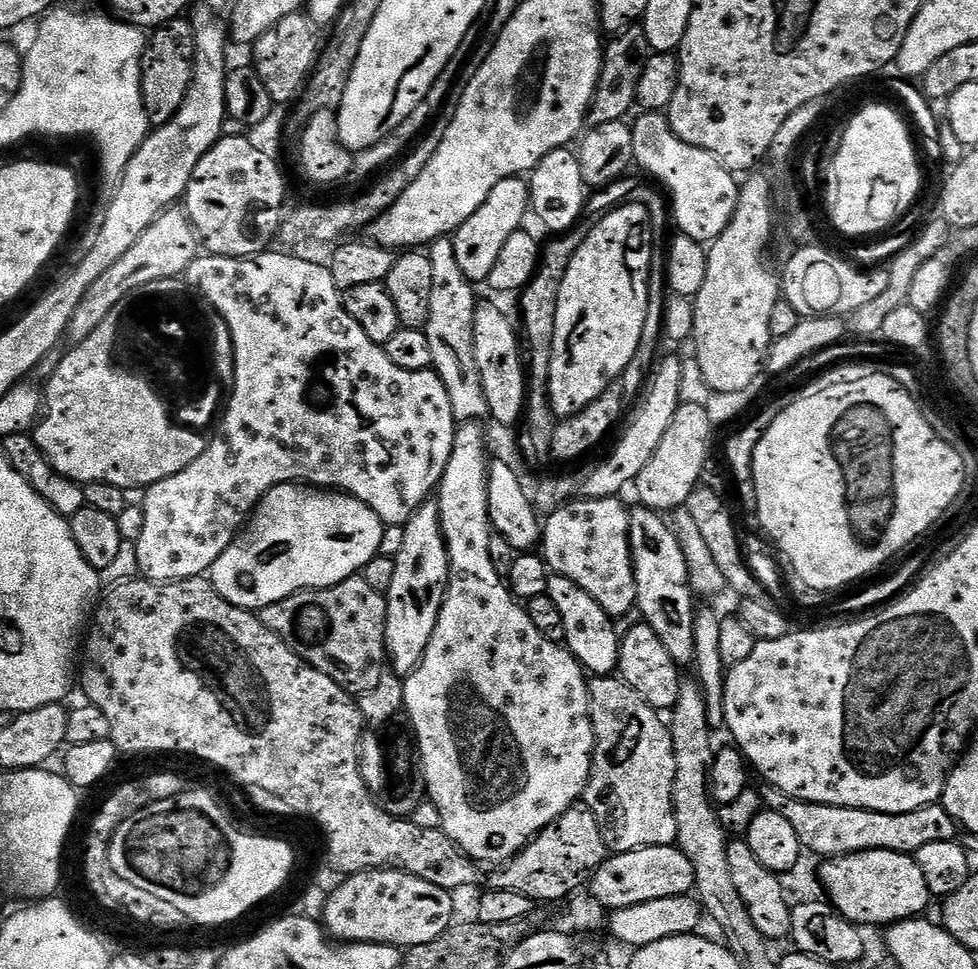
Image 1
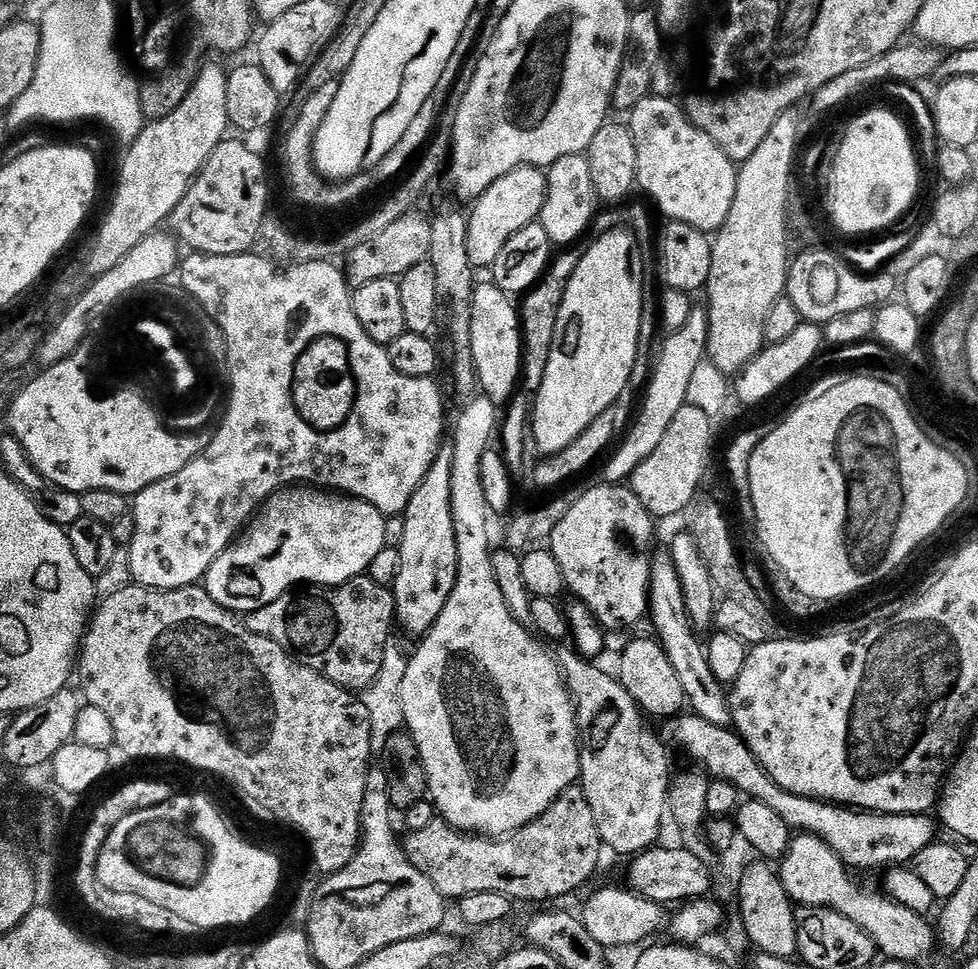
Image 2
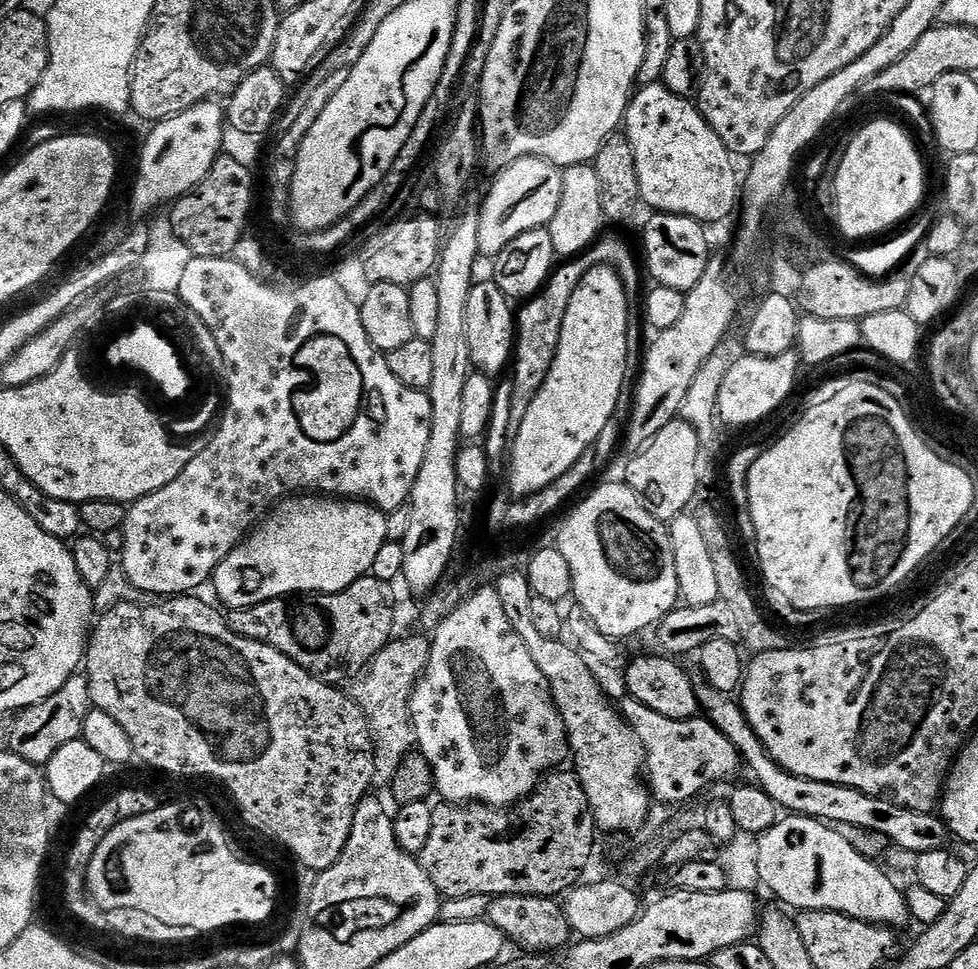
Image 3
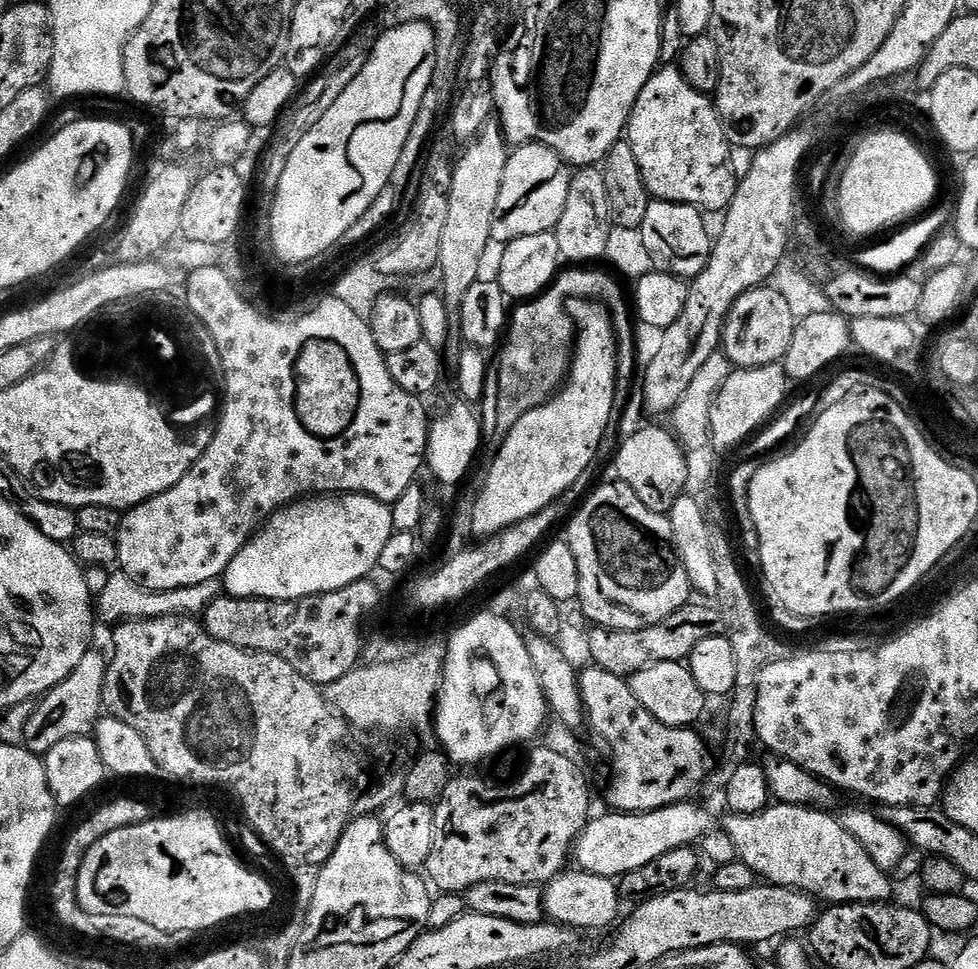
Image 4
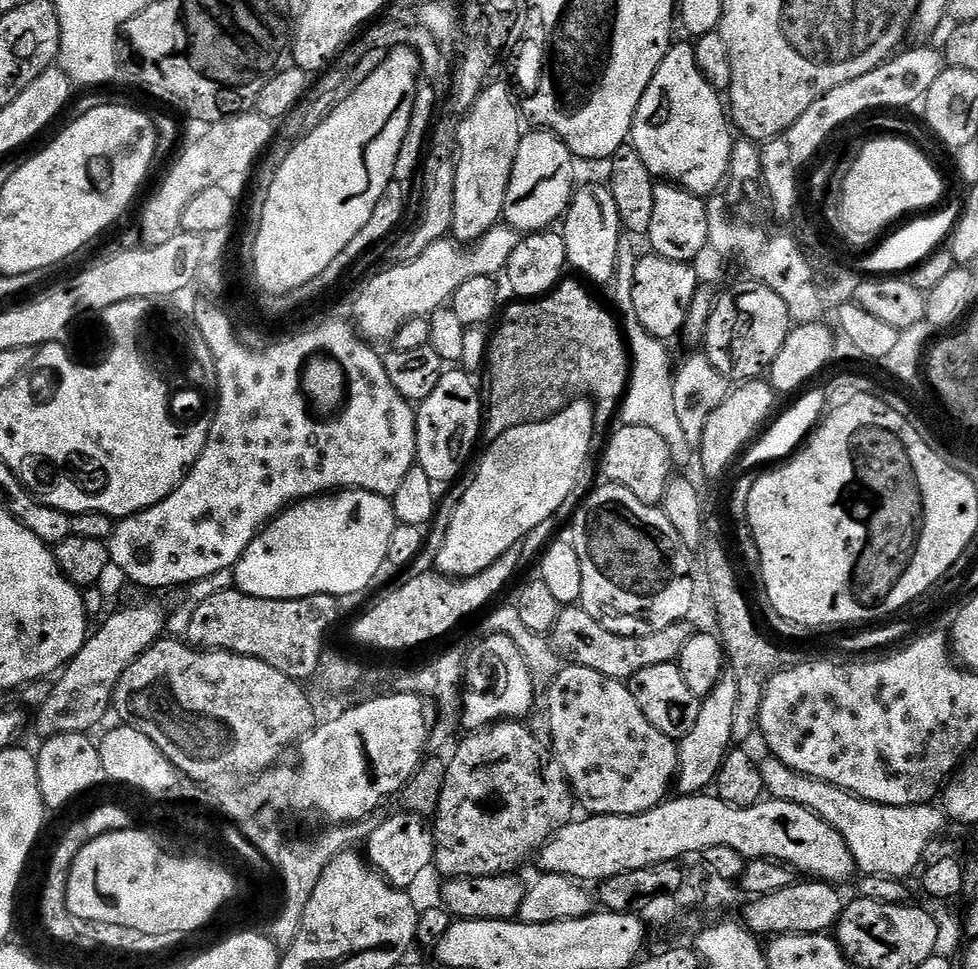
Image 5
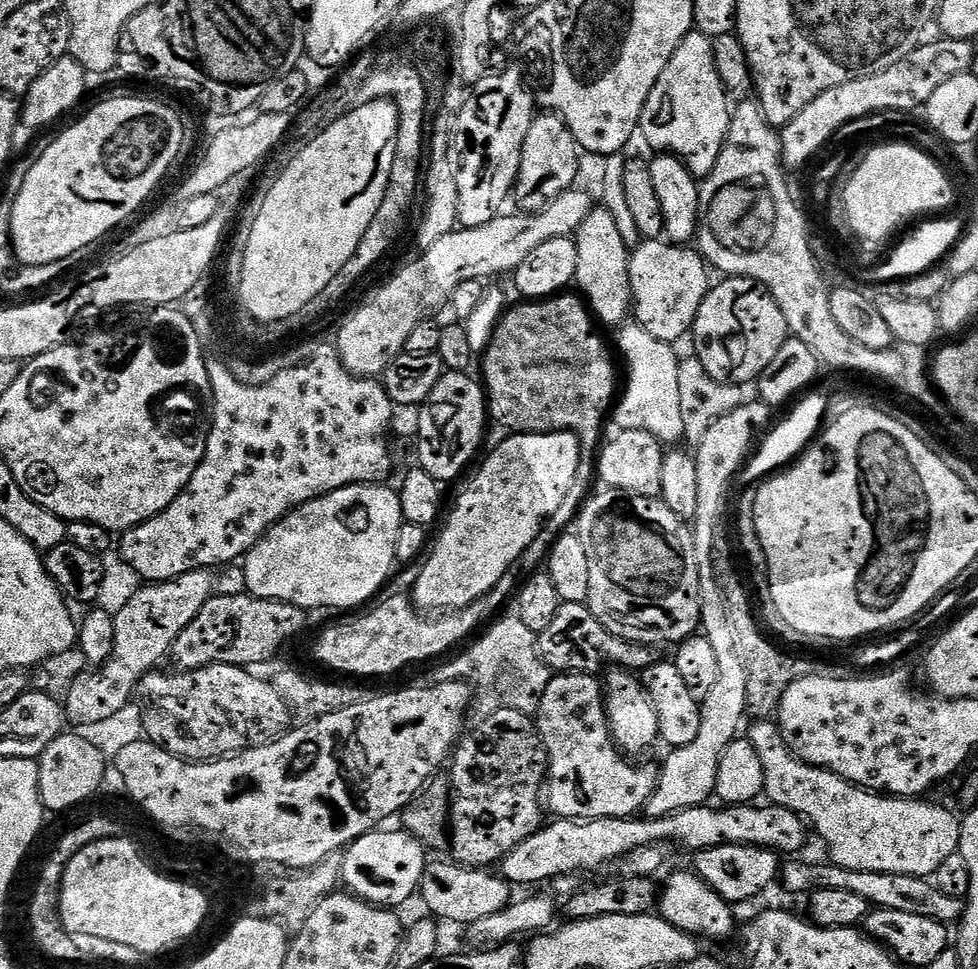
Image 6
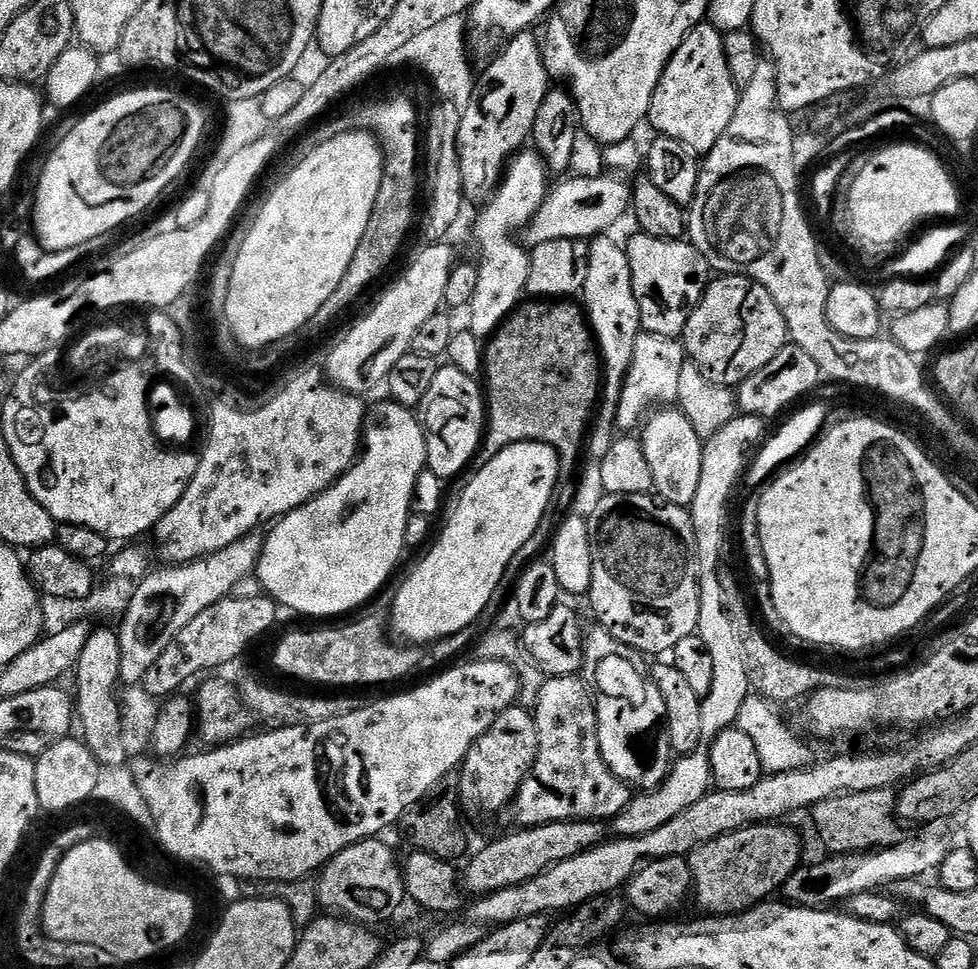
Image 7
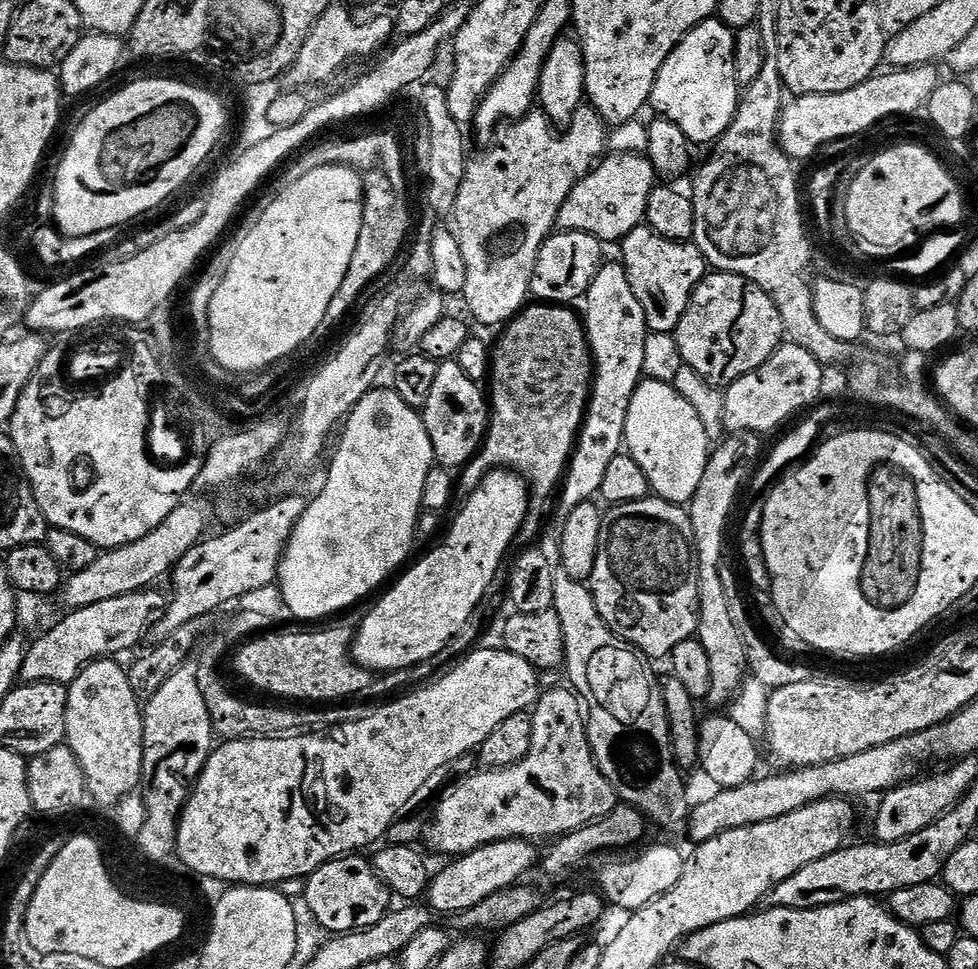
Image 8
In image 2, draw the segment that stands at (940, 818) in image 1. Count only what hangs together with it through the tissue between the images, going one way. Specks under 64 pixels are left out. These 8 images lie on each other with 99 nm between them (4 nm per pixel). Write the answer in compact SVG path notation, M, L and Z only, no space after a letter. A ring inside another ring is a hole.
M694 714L673 716L665 724L668 725L663 735L673 749L681 748L686 755L693 756L709 777L730 782L747 799L770 806L770 810L776 811L793 833L822 838L822 842L826 842L826 846L830 846L830 850L834 850L849 869L911 865L912 859L937 839L937 821L928 814L887 816L884 812L853 810L827 800L811 800L809 796L782 790L756 761L744 739L737 736L731 727L714 726L714 722L706 722L706 718L698 718Z

